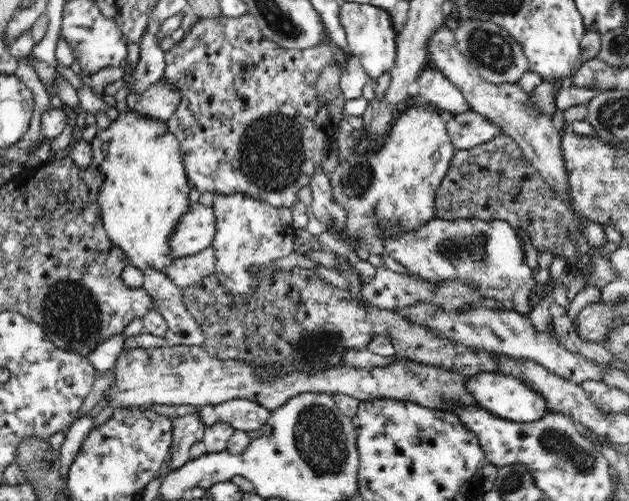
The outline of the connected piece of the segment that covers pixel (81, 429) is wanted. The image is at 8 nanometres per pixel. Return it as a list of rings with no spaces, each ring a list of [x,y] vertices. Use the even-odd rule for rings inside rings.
[[[90,412],[84,413],[82,416],[76,418],[65,430],[65,438],[62,443],[61,449],[59,450],[59,459],[60,465],[60,482],[65,482],[67,477],[67,471],[69,465],[72,463],[72,460],[76,457],[78,450],[82,443],[84,443],[84,439],[88,437],[88,434],[92,429],[96,427],[96,423],[94,423],[94,415],[90,414]]]

